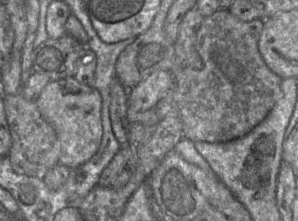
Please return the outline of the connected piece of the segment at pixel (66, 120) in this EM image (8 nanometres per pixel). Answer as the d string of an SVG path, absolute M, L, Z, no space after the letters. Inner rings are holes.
M73 77L50 81L41 91L36 104L41 116L53 127L60 143L59 163L78 168L97 152L102 138L100 93Z

